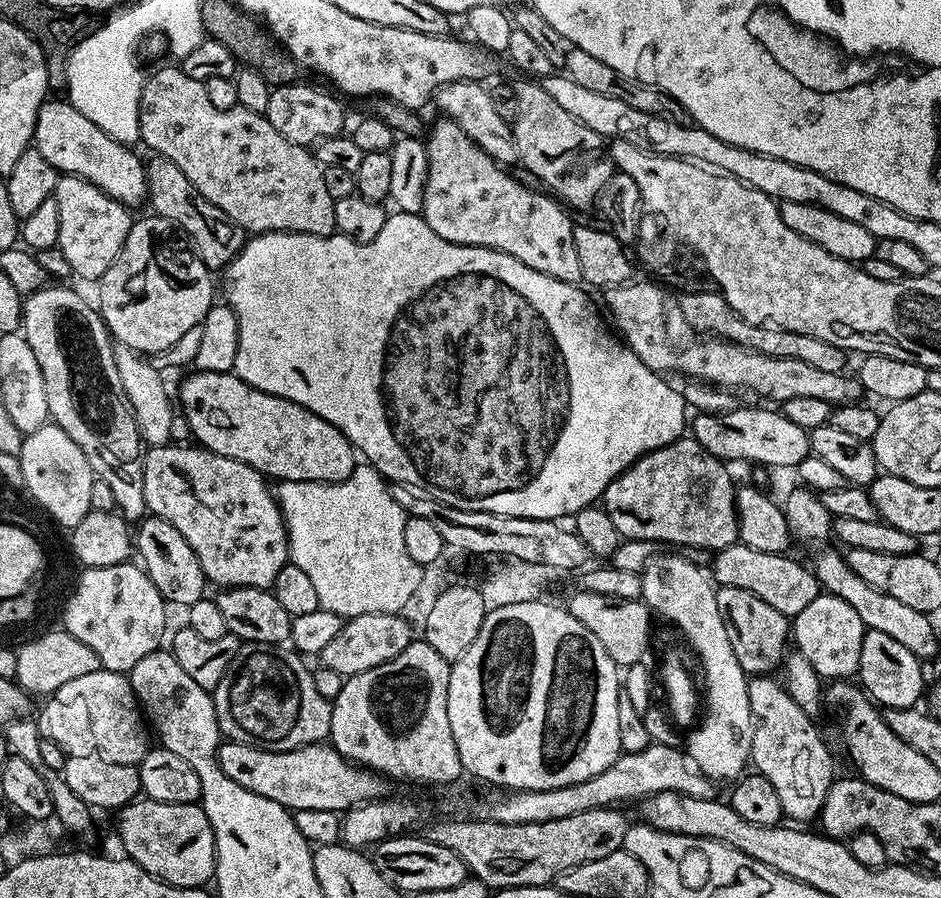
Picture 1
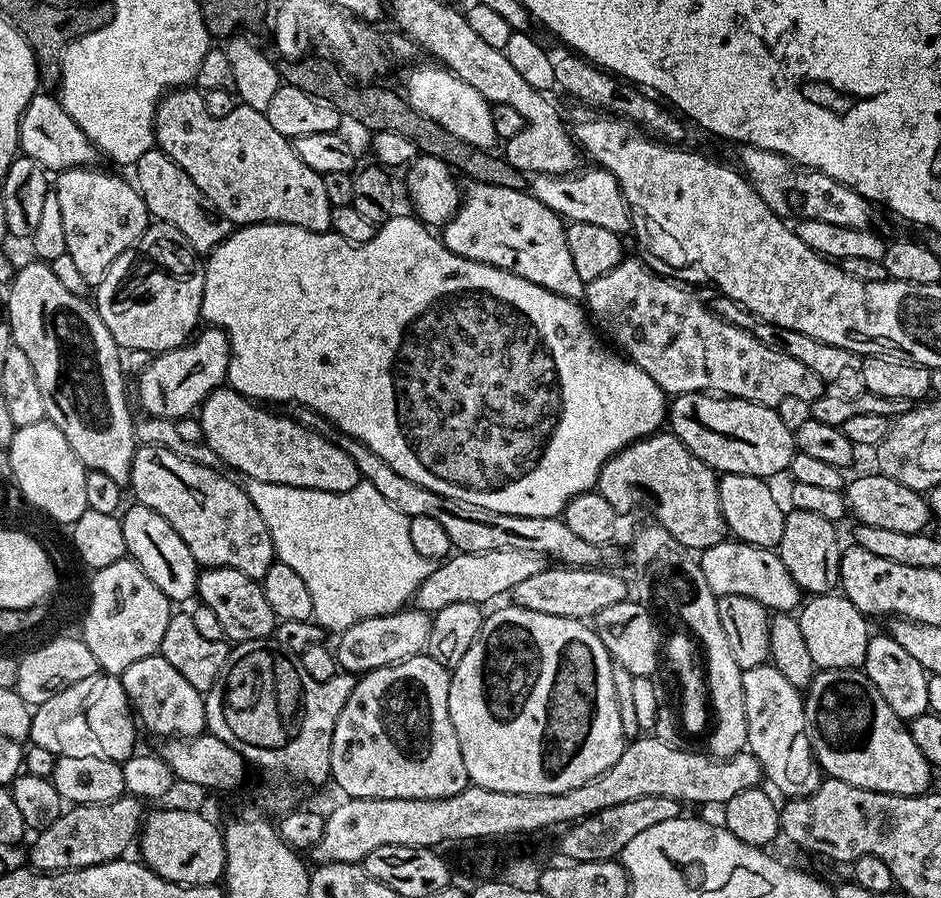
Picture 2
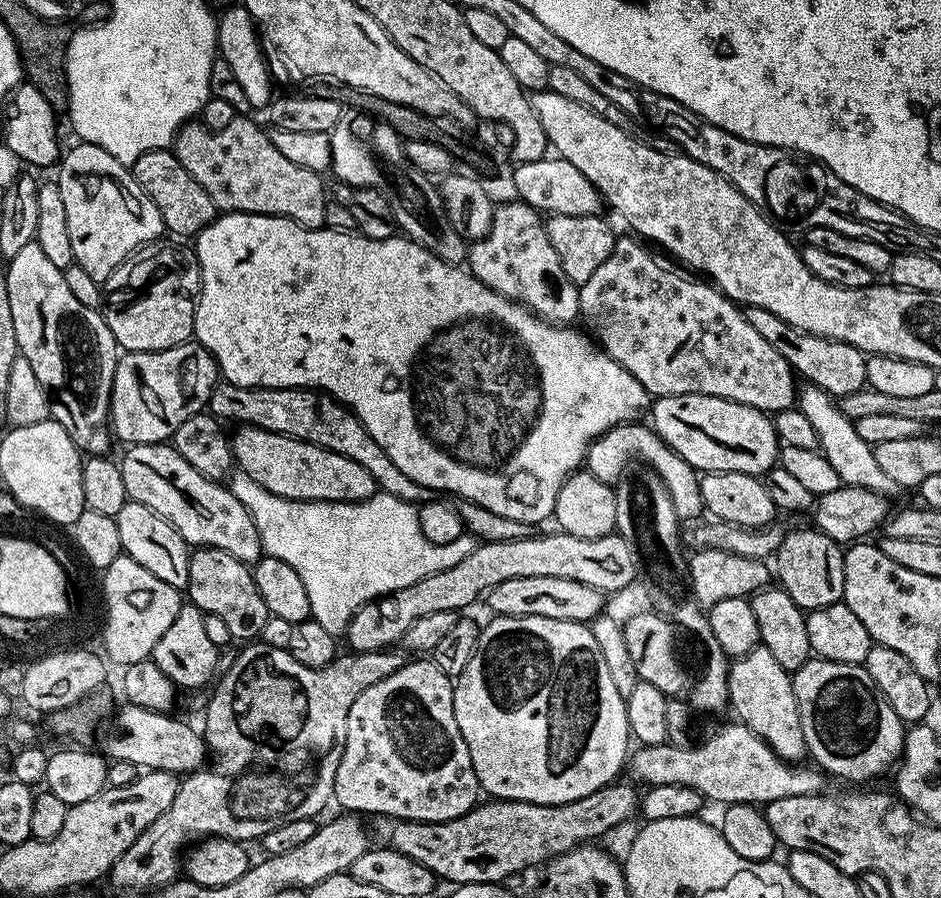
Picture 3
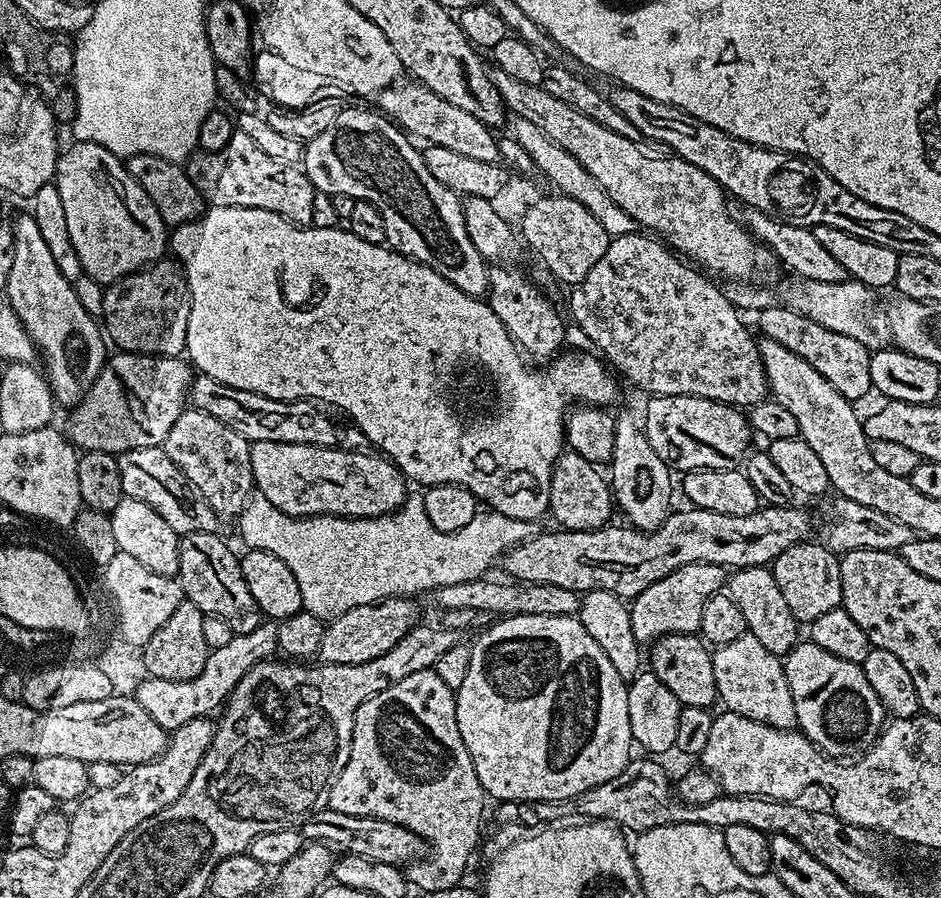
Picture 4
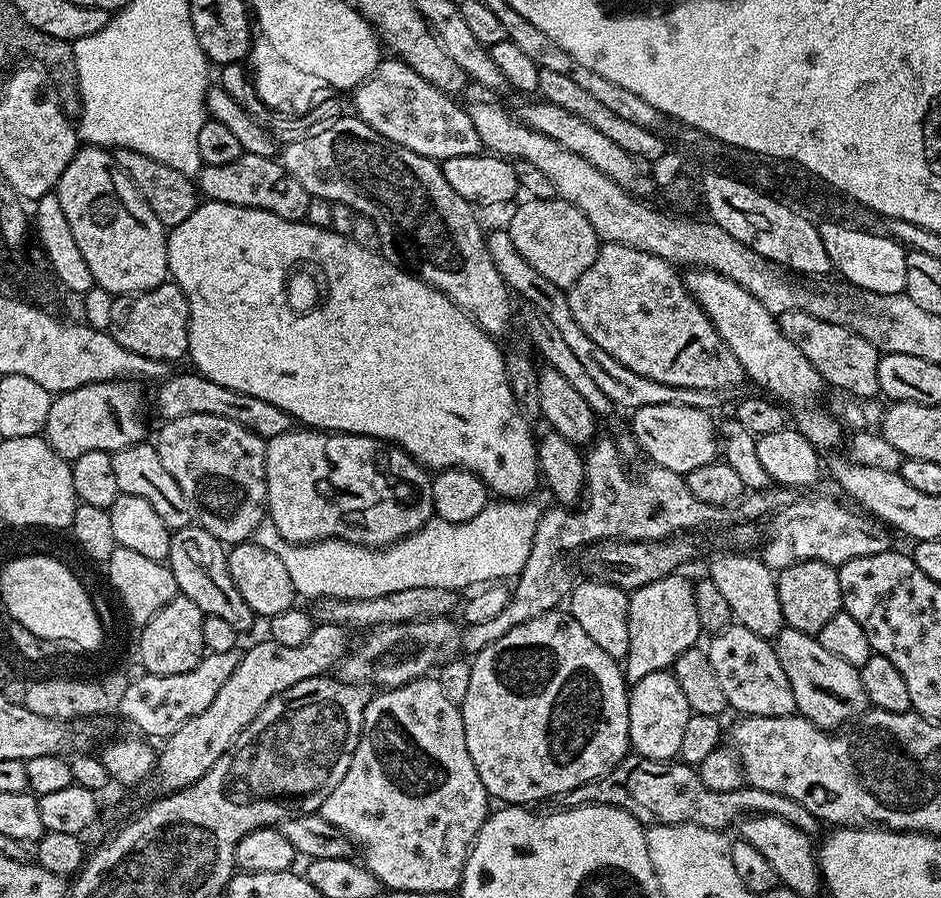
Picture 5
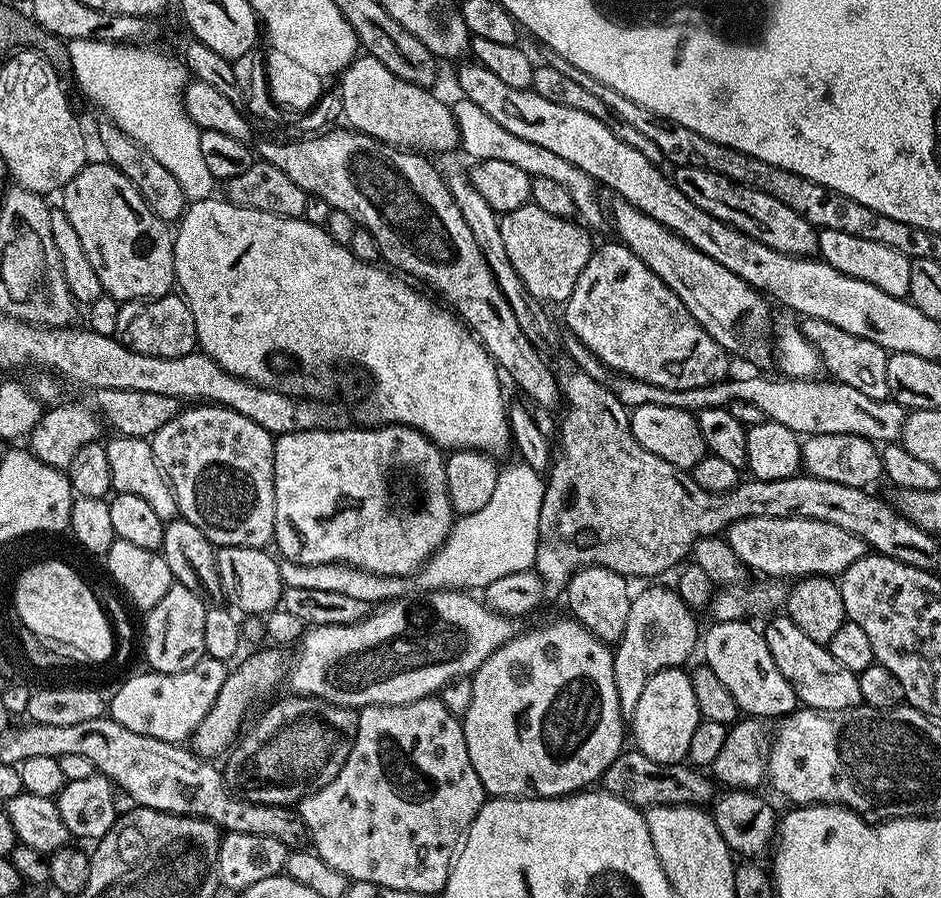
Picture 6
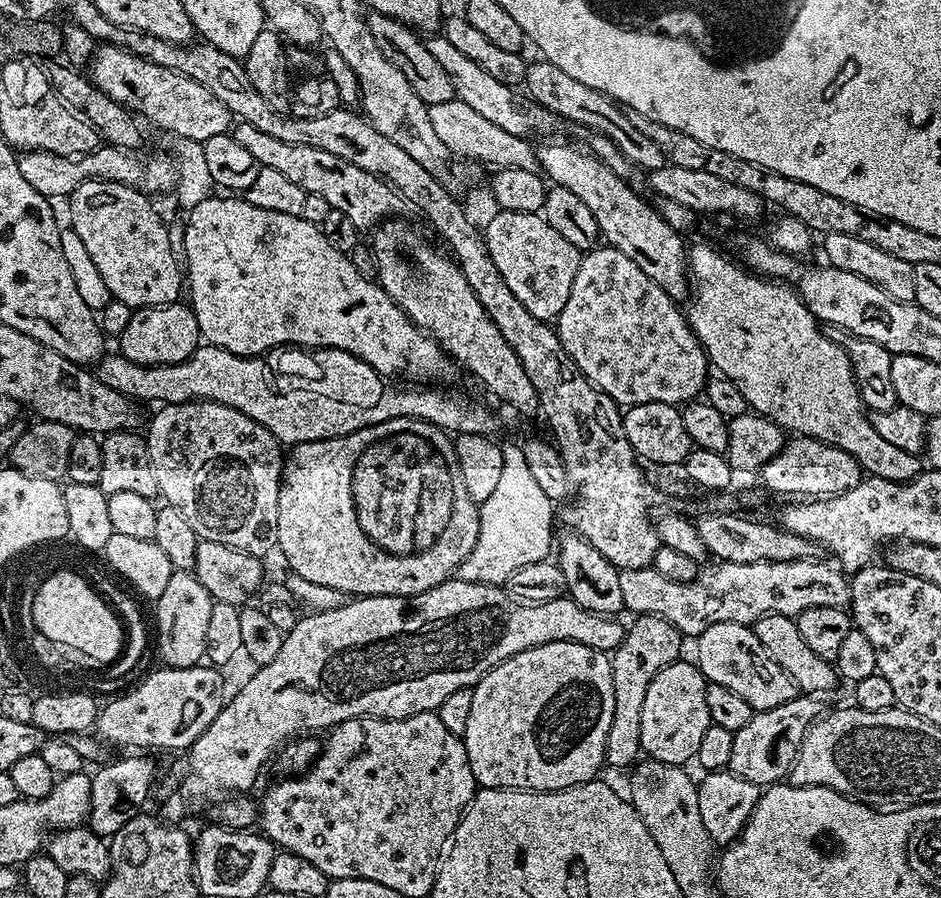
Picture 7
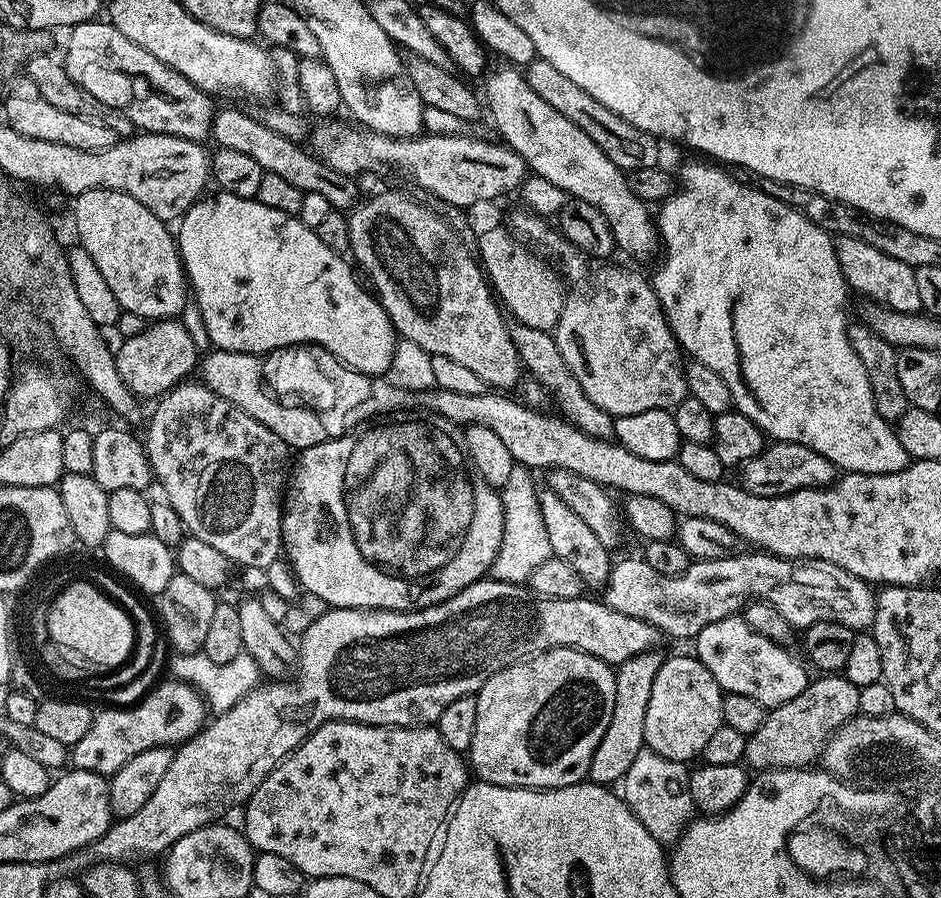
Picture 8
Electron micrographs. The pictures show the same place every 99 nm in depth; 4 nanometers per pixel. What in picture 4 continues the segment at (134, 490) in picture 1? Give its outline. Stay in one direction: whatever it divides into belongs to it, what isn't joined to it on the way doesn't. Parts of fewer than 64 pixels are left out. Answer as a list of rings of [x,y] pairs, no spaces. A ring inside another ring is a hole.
[[[24,214],[17,220],[11,221],[14,238],[14,266],[10,270],[8,287],[6,289],[7,303],[18,314],[22,326],[30,334],[30,338],[36,343],[36,351],[39,359],[44,359],[42,363],[43,371],[48,377],[48,384],[52,387],[52,397],[56,399],[57,405],[61,409],[71,410],[82,402],[82,398],[90,390],[90,386],[98,378],[106,359],[104,344],[106,336],[98,323],[97,317],[86,314],[82,302],[78,302],[78,294],[73,281],[62,278],[62,270],[54,262],[54,257],[50,255],[50,249],[42,239],[42,234],[38,234],[38,222],[34,222],[31,214]]]

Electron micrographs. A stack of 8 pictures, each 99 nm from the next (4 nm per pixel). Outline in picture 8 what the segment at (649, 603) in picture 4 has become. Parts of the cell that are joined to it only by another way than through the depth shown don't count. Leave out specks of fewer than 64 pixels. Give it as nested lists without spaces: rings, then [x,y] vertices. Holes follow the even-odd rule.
[[[653,650],[643,652],[642,654],[634,654],[634,658],[628,658],[626,662],[622,662],[615,669],[616,685],[614,686],[614,714],[610,714],[610,726],[606,726],[606,734],[602,734],[602,742],[598,742],[598,750],[594,750],[594,758],[590,762],[590,770],[588,771],[587,779],[593,784],[603,784],[605,786],[616,786],[623,781],[626,770],[630,770],[630,766],[634,762],[634,758],[638,758],[640,752],[645,751],[646,745],[644,735],[646,734],[646,706],[650,706],[650,690],[654,690],[654,678],[658,678],[658,670],[664,665],[665,657],[659,656],[659,651]]]

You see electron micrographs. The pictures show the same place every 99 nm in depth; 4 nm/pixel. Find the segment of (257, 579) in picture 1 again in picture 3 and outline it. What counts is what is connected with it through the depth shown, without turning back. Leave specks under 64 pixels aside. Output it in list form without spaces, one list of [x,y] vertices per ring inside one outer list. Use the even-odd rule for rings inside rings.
[[[171,443],[134,444],[127,449],[118,463],[122,470],[122,482],[126,482],[129,500],[142,506],[150,506],[190,546],[226,550],[234,558],[252,566],[260,559],[264,547],[258,530],[242,502],[223,483],[206,478],[178,454]]]

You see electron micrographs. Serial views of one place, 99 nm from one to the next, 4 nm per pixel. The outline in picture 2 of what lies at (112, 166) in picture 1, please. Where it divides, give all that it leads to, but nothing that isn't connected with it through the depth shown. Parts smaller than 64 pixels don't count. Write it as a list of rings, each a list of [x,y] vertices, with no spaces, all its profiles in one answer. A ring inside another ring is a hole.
[[[37,94],[30,106],[26,106],[20,123],[20,150],[23,155],[34,158],[34,162],[56,174],[63,172],[65,168],[95,165],[96,156],[98,157],[96,145],[90,142],[90,138],[86,138],[78,122],[74,122],[74,118],[66,114],[63,103],[52,94]]]

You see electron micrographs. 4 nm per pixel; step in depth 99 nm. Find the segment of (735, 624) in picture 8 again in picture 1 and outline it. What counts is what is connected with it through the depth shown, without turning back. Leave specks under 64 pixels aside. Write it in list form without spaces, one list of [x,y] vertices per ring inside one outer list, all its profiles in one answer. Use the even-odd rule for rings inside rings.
[[[768,674],[749,679],[750,714],[754,722],[751,767],[774,782],[782,810],[792,822],[815,821],[826,802],[834,773],[832,752],[816,729],[817,721],[803,712],[785,685]]]

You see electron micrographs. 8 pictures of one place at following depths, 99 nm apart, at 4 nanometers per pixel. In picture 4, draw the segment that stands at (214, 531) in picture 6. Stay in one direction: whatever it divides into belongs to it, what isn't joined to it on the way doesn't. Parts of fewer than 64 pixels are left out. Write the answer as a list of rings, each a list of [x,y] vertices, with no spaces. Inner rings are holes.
[[[188,406],[178,422],[170,426],[170,434],[166,434],[162,447],[170,462],[177,464],[182,474],[186,474],[217,516],[239,517],[254,495],[254,485],[250,466],[252,446],[242,434],[238,434],[238,430],[230,430],[230,426],[222,426],[218,418],[210,418],[210,414],[202,414],[197,408]]]

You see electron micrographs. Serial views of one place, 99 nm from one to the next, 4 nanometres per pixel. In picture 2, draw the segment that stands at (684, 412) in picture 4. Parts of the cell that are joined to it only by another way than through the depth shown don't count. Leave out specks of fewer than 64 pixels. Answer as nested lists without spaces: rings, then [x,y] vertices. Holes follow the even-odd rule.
[[[681,392],[671,401],[666,412],[670,431],[680,439],[702,462],[715,468],[720,474],[746,474],[761,478],[773,478],[787,469],[788,463],[796,455],[796,438],[793,429],[779,415],[777,409],[767,408],[749,400],[738,400],[719,394],[706,392]]]

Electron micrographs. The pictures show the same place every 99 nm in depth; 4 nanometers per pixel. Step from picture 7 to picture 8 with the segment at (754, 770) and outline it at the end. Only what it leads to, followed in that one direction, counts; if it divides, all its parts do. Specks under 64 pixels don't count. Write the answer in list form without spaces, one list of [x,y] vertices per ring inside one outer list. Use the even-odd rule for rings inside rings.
[[[824,674],[809,681],[806,690],[792,698],[790,702],[782,703],[771,709],[762,722],[762,726],[748,737],[747,746],[744,750],[745,763],[751,768],[759,771],[767,771],[770,768],[794,768],[805,767],[815,757],[821,755],[825,742],[832,736],[833,732],[844,725],[853,716],[857,715],[858,694],[860,690],[842,674]]]

